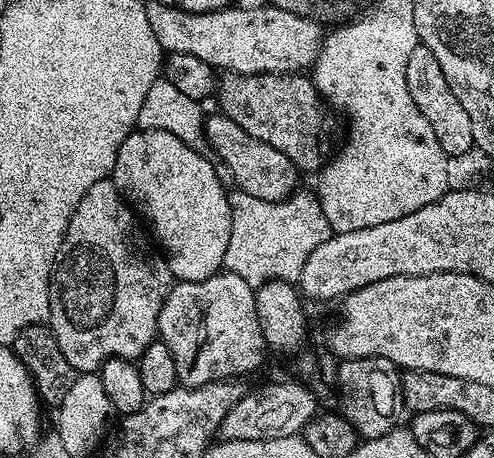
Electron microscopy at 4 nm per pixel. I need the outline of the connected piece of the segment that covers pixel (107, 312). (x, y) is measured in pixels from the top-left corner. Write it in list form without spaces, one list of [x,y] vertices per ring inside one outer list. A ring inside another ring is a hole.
[[[110,178],[92,184],[70,213],[70,222],[60,244],[61,253],[55,256],[58,278],[54,278],[54,322],[49,328],[64,359],[77,372],[97,371],[110,358],[137,360],[144,348],[158,338],[158,309],[176,279],[170,275],[165,257],[156,249],[144,226],[142,231],[141,225],[139,215]]]

